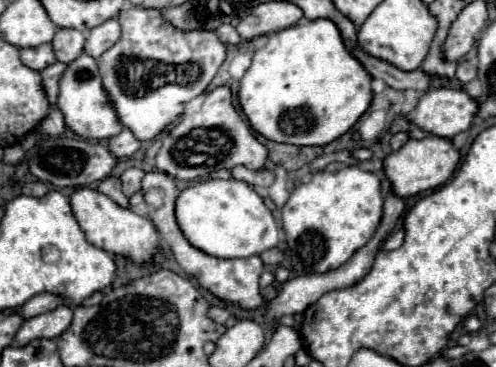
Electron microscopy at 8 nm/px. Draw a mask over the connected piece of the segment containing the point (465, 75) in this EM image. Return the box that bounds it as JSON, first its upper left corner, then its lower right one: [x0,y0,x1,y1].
[456,61,476,83]

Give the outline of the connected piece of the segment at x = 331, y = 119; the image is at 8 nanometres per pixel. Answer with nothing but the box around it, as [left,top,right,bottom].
[238,19,372,145]

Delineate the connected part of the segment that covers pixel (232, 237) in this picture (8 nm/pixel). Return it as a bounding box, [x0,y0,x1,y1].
[174,179,278,259]

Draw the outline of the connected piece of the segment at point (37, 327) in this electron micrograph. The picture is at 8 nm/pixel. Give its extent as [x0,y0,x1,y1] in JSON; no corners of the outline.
[12,305,74,347]

